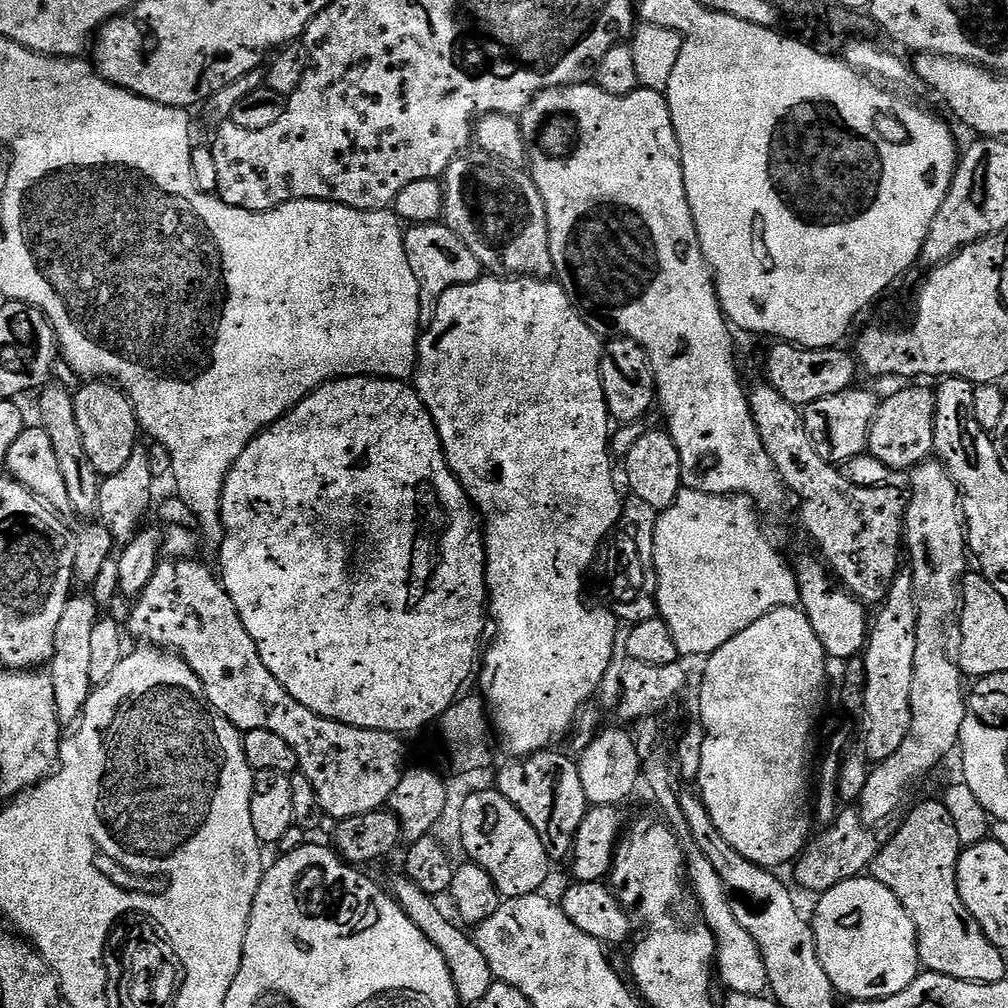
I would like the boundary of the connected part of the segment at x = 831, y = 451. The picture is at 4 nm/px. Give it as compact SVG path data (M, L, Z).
M860 387L847 388L842 394L830 394L803 409L806 434L810 434L814 450L818 450L820 457L833 466L842 466L850 458L868 452L868 435L874 422L878 396Z

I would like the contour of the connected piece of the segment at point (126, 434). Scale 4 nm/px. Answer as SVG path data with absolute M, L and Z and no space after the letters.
M92 378L80 389L75 389L72 405L78 417L78 430L82 433L82 443L86 445L86 455L100 477L113 476L130 462L130 454L138 447L136 435L142 429L136 418L136 407L129 400L127 392L104 378Z

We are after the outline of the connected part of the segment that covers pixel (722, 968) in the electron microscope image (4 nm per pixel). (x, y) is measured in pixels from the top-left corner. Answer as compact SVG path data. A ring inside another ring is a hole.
M657 717L639 720L634 726L634 737L638 747L640 757L645 761L642 776L644 784L650 788L655 800L660 804L671 830L675 833L677 840L680 841L680 848L684 851L686 878L689 882L691 891L700 904L702 910L703 923L714 933L716 938L716 974L723 984L731 992L738 994L750 994L751 996L763 995L767 991L768 979L766 978L765 962L762 960L761 951L758 950L754 938L750 936L733 912L732 903L729 902L728 892L722 885L717 870L711 865L710 861L702 853L698 844L694 842L690 834L690 826L686 821L686 816L682 812L682 804L678 788L672 787L669 766L662 760L649 757L657 750L662 742L662 732L658 724Z

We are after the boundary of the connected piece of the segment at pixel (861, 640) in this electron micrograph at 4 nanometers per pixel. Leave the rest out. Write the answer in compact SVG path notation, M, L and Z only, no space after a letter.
M808 560L804 565L799 565L799 607L810 618L810 626L814 626L814 634L818 634L818 642L822 642L825 653L833 661L847 662L852 657L859 657L864 651L870 631L870 612L855 596L848 595L847 591L832 592L833 581L825 565L817 560Z

